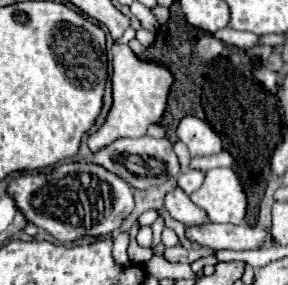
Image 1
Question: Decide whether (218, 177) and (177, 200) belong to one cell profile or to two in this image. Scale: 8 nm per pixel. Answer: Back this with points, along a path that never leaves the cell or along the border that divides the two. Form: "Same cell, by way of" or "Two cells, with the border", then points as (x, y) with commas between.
Two cells, with the border (189, 195), (189, 198), (191, 198), (191, 200), (197, 206), (200, 206), (204, 211), (207, 211), (210, 222)

